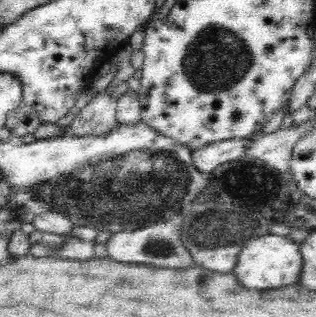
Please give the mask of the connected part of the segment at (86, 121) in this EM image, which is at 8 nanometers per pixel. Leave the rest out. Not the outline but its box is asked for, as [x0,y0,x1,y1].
[69,93,118,137]

